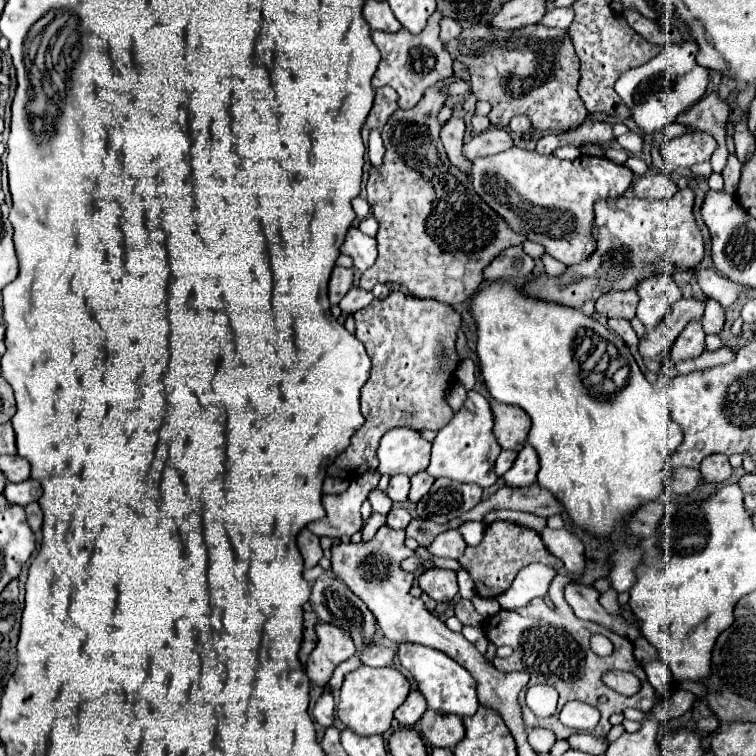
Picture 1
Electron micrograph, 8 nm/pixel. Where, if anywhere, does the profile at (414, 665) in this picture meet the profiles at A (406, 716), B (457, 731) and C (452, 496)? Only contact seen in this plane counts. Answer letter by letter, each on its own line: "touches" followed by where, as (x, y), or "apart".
A: touches (423, 697)
B: touches (445, 713)
C: apart

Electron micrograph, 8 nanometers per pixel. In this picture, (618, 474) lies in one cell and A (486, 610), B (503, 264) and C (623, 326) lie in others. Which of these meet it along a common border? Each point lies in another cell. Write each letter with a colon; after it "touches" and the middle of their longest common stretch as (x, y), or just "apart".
A: apart
B: touches (511, 282)
C: touches (618, 337)

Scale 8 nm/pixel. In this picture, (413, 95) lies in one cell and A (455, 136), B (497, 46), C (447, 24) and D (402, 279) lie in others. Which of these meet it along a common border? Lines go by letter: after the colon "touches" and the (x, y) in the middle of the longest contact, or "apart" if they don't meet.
A: apart
B: touches (445, 49)
C: touches (440, 31)
D: touches (425, 92)

